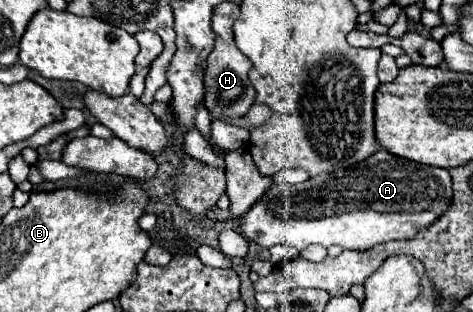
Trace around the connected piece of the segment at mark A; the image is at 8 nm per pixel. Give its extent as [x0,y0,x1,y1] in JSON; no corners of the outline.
[242,150,454,250]

